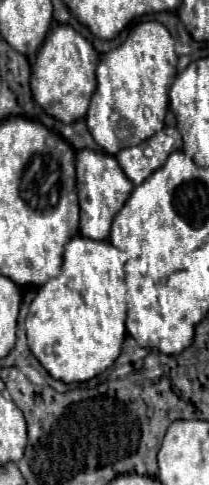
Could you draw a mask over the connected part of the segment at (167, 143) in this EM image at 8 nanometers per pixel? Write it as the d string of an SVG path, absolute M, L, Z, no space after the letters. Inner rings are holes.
M165 128L137 146L123 148L115 158L117 158L119 166L123 168L125 176L133 184L139 186L157 168L161 168L165 164L167 156L173 150L181 150L181 146L183 146L183 140L181 140L179 130L177 128Z

